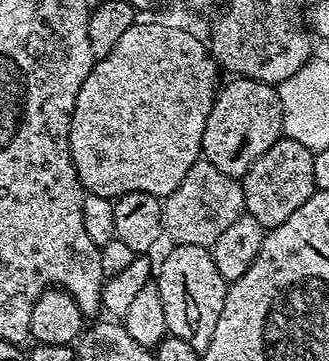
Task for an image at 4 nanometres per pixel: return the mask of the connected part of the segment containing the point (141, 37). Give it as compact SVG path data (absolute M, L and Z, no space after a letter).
M144 20L126 28L118 44L114 44L114 52L99 59L82 88L78 88L68 139L70 156L85 191L113 200L130 192L146 192L161 200L169 198L174 188L186 180L186 172L201 161L206 116L210 116L221 82L222 71L205 39L203 42L198 35Z

